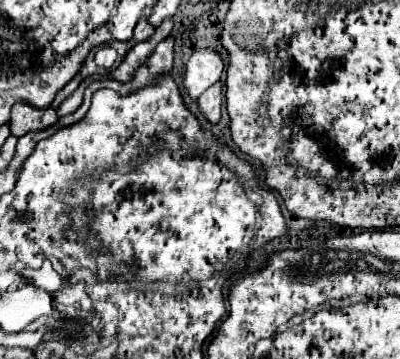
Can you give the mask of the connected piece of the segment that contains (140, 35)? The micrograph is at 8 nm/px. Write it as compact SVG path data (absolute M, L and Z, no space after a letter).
M141 20L141 22L135 26L135 36L127 42L127 44L129 44L127 50L131 50L131 48L133 48L135 44L139 44L139 42L145 42L153 32L155 32L155 28L153 28L147 20Z

